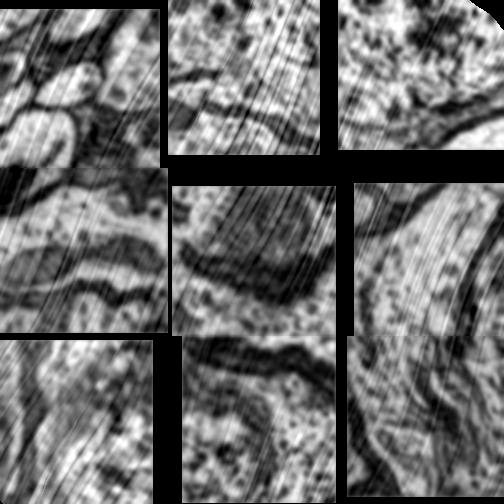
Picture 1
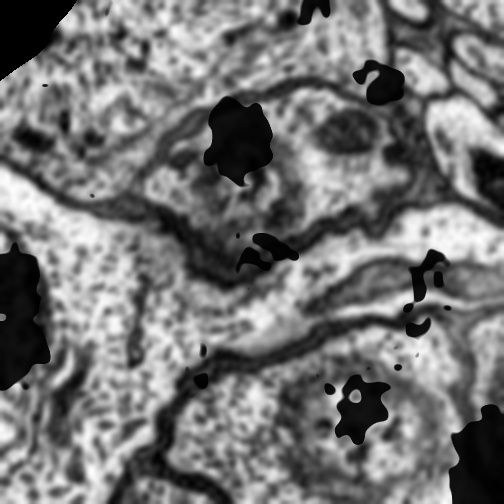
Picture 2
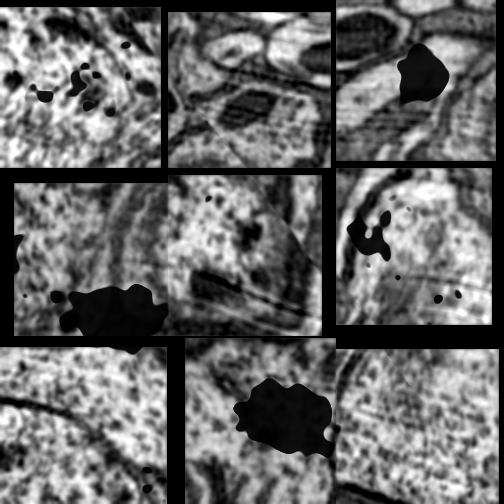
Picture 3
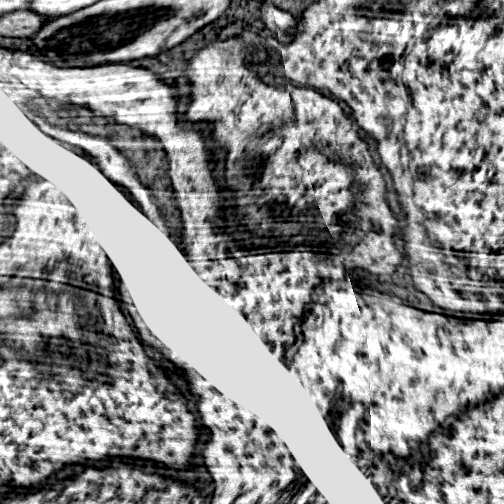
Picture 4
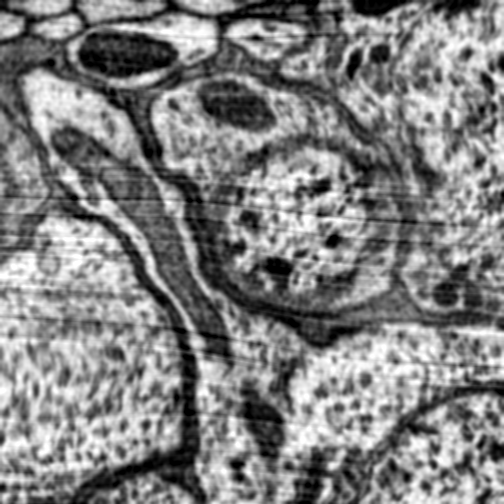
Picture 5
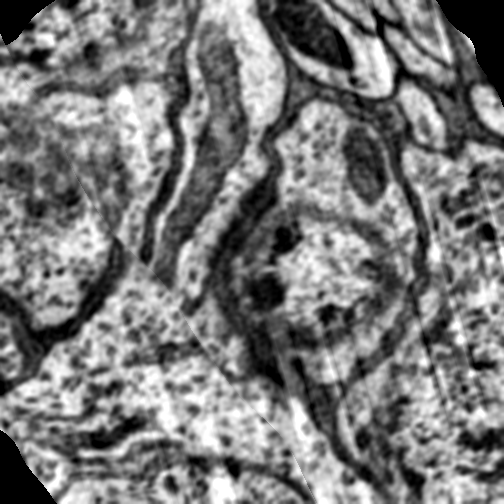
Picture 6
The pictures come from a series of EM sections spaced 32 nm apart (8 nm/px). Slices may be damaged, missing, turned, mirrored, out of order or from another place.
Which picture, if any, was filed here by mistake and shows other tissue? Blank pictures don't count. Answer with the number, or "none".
none

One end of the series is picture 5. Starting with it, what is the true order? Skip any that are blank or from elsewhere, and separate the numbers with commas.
5, 3, 6, 4, 2, 1

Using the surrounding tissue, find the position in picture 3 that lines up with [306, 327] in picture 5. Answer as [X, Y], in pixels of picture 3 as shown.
[200, 343]

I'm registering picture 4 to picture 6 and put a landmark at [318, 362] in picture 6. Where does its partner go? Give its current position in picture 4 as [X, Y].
[370, 260]

